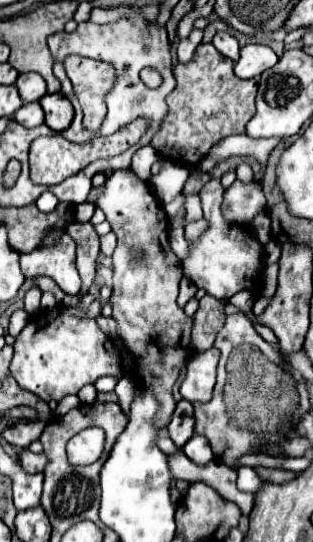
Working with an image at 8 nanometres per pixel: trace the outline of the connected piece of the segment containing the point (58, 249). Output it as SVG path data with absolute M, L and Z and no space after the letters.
M63 233L53 247L39 247L29 255L21 255L21 271L25 277L51 277L61 291L77 295L81 291L81 277L75 267L77 245L69 233Z

